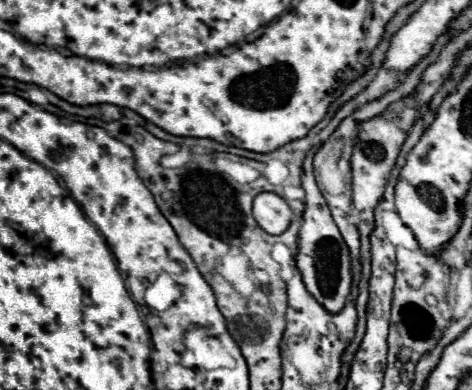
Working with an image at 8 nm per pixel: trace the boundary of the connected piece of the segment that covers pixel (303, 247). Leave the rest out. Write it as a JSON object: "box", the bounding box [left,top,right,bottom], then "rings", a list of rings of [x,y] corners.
{"box":[296,148,350,312],"rings":[[[314,148],[306,154],[304,166],[302,166],[302,190],[306,192],[304,196],[304,214],[302,214],[302,226],[298,232],[298,254],[296,254],[296,266],[302,274],[302,280],[308,288],[308,292],[330,312],[342,310],[346,296],[350,294],[350,254],[348,246],[332,220],[330,208],[322,196],[322,192],[316,186],[314,174],[312,174],[312,158],[314,158]]]}

